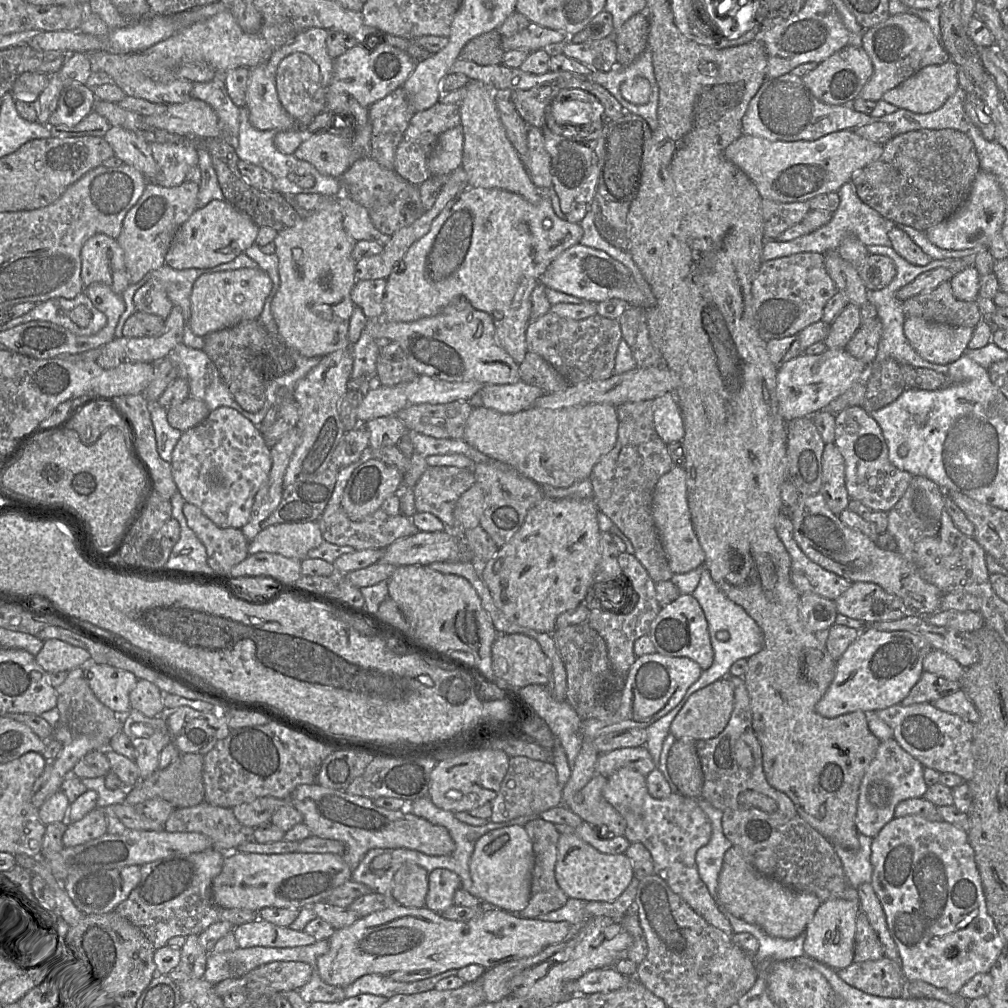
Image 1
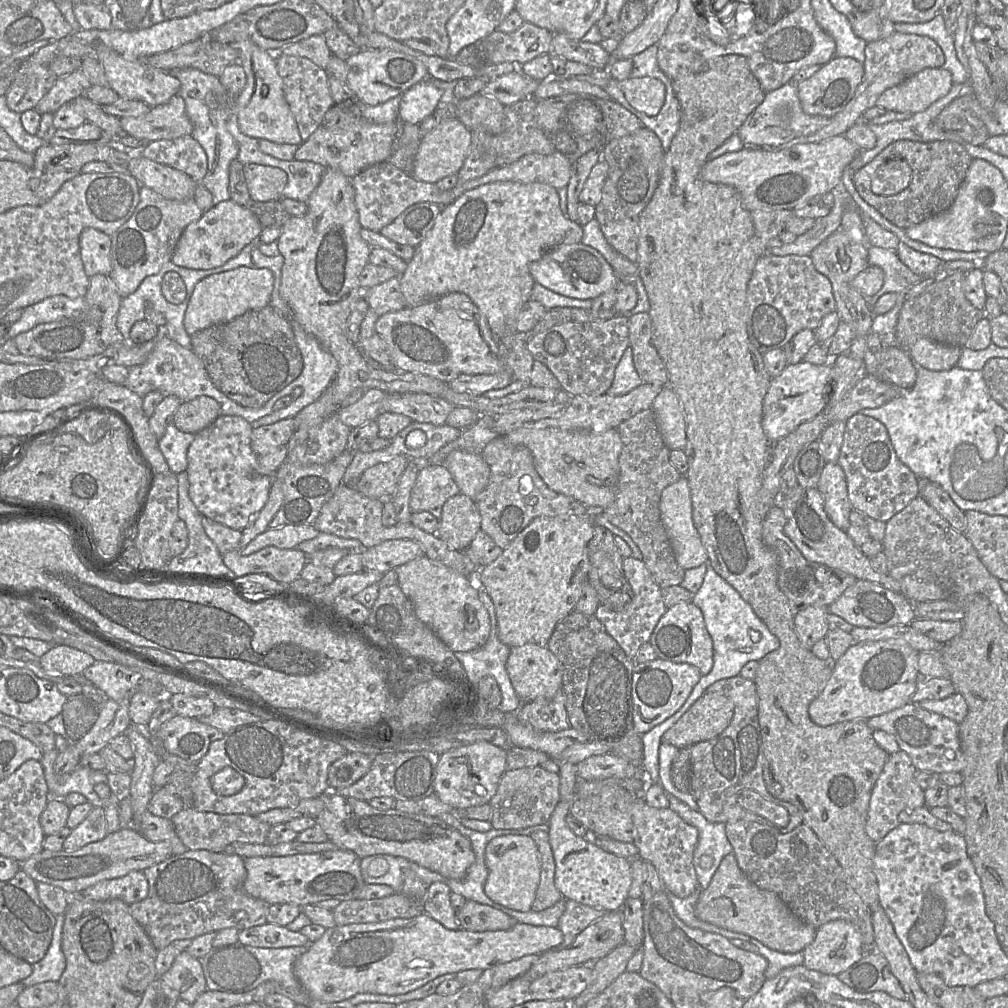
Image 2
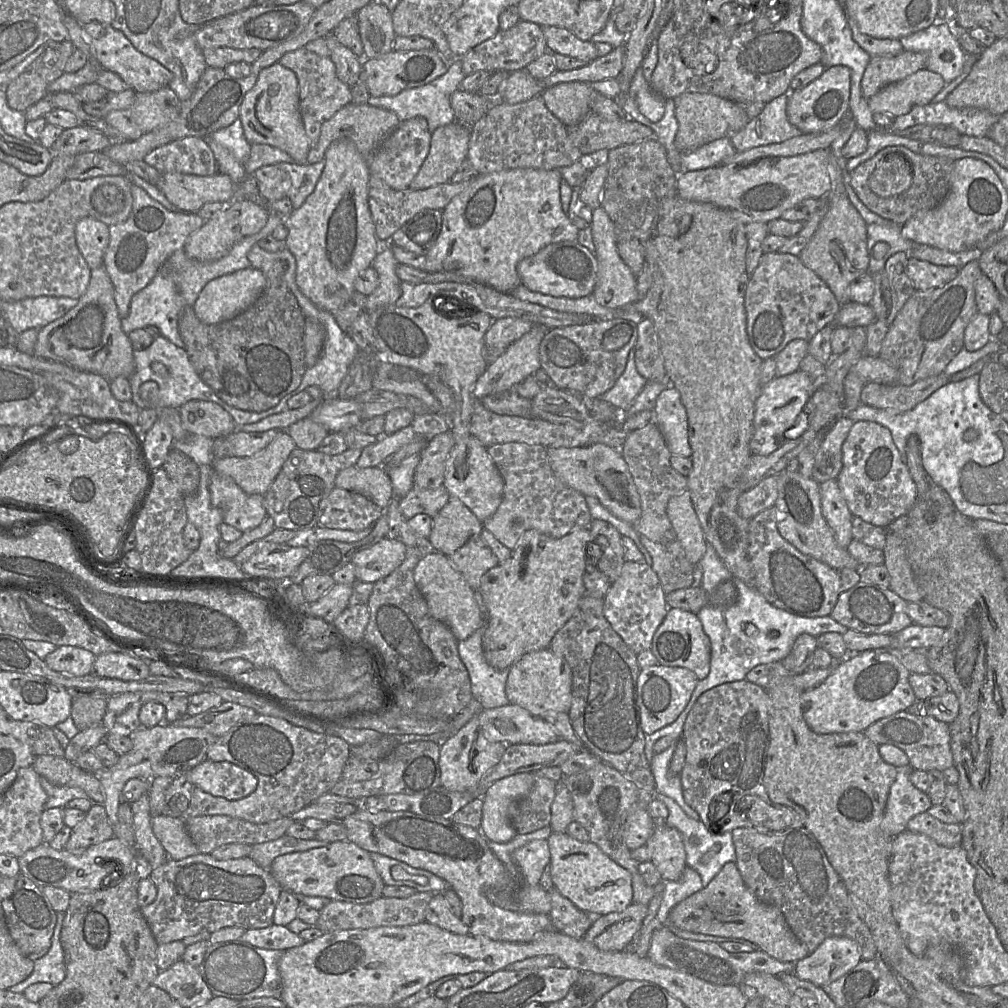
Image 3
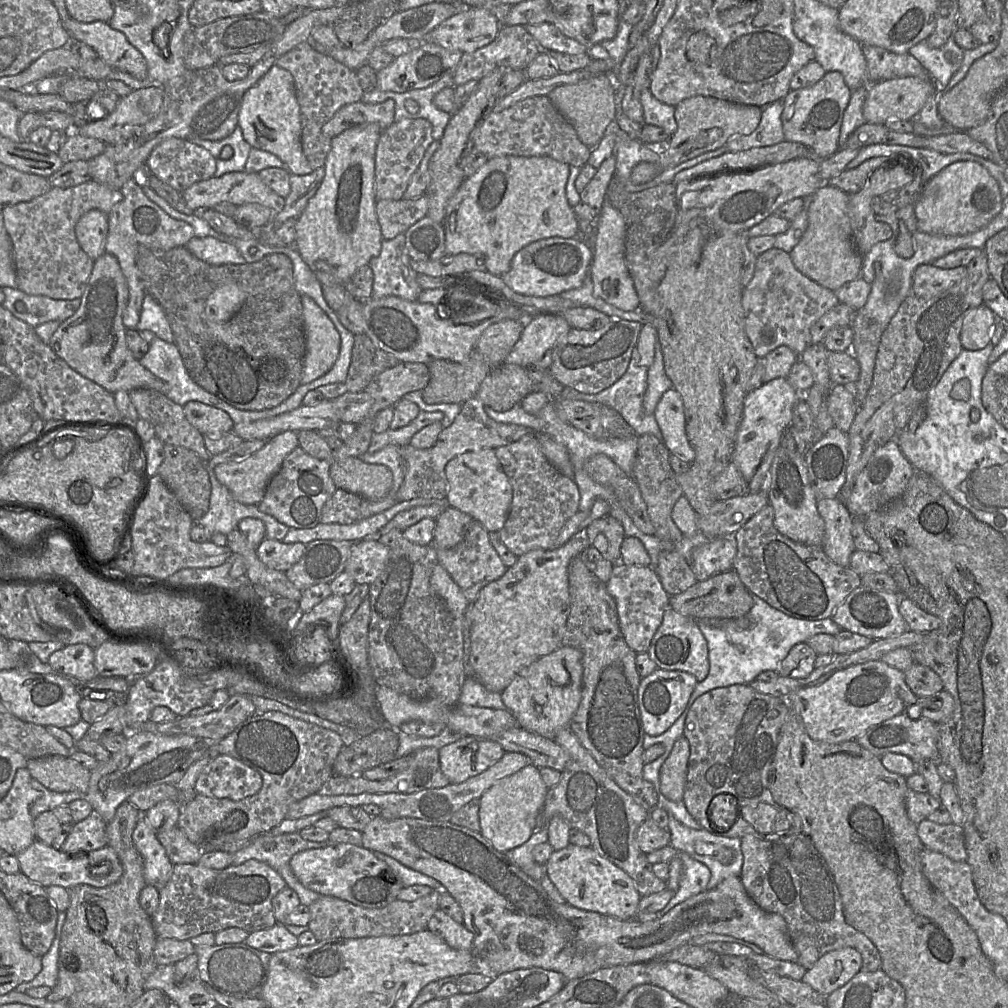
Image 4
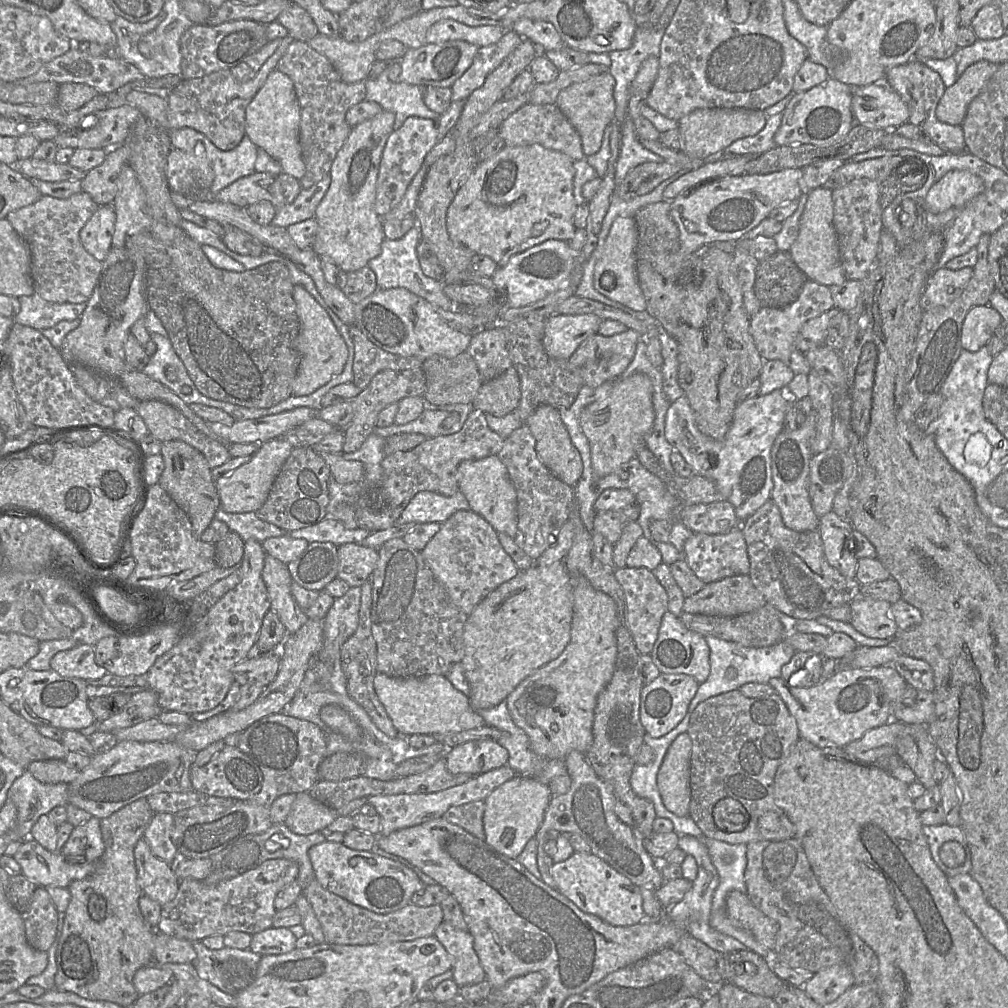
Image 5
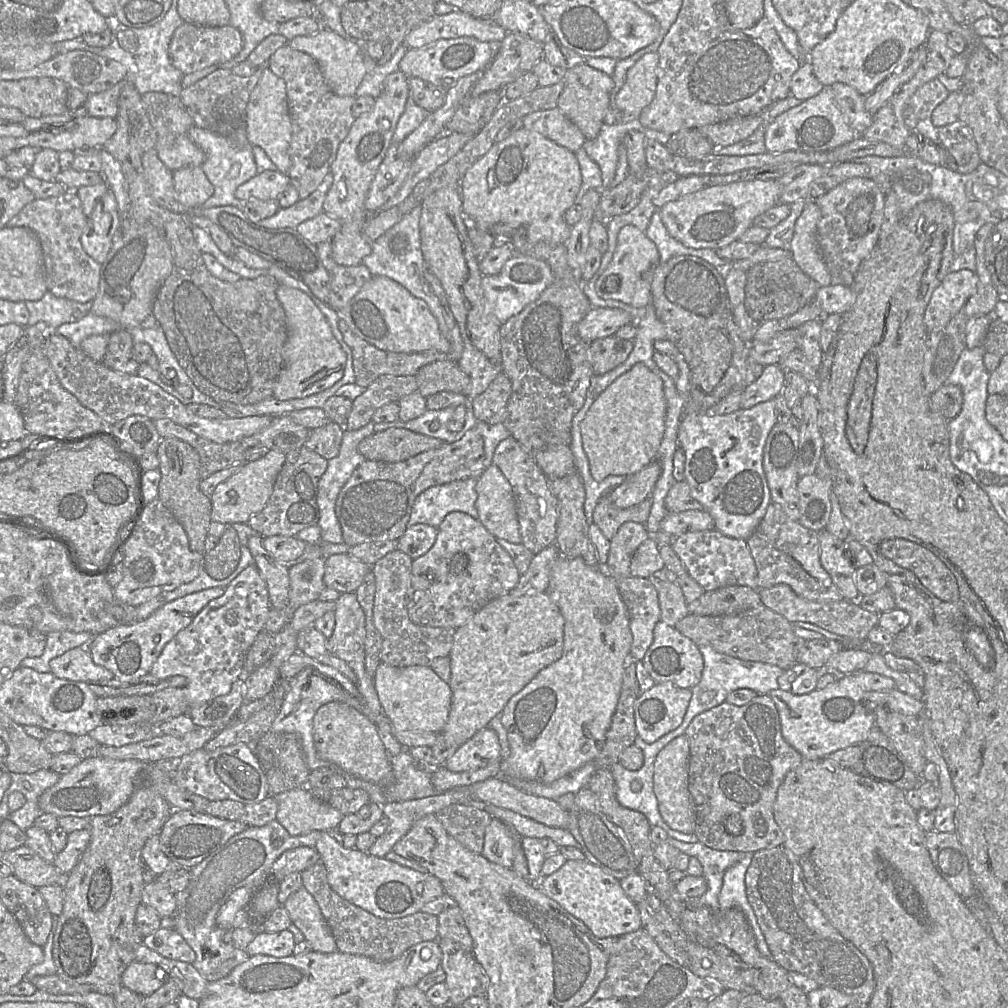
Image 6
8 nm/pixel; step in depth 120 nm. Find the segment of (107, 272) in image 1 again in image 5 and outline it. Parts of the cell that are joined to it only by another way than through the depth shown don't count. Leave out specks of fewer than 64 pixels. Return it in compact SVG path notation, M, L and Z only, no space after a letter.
M112 204L101 205L80 231L84 249L103 262L112 248L116 215Z

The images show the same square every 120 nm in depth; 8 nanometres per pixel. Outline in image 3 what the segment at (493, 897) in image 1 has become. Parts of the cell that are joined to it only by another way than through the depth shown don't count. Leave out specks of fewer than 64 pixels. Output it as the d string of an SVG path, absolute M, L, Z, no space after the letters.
M532 840L513 852L512 859L521 873L523 884L539 885L550 856L547 840Z

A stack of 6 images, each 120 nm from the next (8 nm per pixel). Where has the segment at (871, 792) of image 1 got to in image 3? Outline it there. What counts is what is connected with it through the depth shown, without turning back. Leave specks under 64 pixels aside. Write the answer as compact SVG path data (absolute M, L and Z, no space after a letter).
M910 765L897 768L881 822L881 830L886 836L895 837L903 832L911 818L933 805L928 794L911 783L912 770Z

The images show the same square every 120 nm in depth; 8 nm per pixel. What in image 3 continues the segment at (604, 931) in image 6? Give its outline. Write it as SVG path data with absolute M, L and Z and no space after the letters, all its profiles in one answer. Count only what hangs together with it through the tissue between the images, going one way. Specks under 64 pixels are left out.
M553 832L548 838L550 875L553 886L579 910L593 916L621 912L632 904L632 875L592 843L581 842L567 832Z

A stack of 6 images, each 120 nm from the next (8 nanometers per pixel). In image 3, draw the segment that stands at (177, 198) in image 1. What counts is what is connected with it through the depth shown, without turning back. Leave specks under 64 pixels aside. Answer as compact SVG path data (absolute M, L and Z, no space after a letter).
M132 183L132 211L126 221L109 226L110 242L103 266L111 278L120 318L129 313L132 297L146 287L161 270L161 265L177 250L183 249L190 234L201 228L204 220L195 212L170 211Z

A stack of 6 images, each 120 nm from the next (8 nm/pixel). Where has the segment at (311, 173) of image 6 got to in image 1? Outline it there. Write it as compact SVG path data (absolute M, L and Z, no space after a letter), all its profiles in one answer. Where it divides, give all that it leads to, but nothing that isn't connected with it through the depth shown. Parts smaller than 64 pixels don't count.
M296 52L285 57L279 64L275 77L279 100L296 121L297 127L303 129L326 109L326 89L322 88L319 66L305 53Z

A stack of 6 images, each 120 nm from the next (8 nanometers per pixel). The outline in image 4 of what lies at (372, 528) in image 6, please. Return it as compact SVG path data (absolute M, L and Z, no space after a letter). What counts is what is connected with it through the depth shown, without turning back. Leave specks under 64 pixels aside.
M478 396L467 400L461 405L461 411L453 423L438 435L433 446L417 449L409 445L401 447L401 457L405 464L404 481L397 492L397 502L415 498L446 500L449 492L445 474L447 463L459 454L481 449L496 449L518 441L527 434L537 435L531 428L517 424L506 424L490 418Z

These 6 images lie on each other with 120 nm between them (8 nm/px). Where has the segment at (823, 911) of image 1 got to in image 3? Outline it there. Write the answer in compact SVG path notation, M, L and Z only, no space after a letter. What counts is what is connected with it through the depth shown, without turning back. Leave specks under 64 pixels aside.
M846 936L828 937L815 951L795 963L794 974L817 986L827 987L861 960L855 940Z

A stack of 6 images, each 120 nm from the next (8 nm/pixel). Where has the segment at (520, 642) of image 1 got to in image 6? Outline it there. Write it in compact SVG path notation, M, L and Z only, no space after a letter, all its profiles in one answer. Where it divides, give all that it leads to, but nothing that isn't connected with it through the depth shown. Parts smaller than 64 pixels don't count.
M559 555L550 568L549 592L564 619L562 657L543 668L501 712L510 745L508 758L501 761L501 776L545 784L571 774L600 754L620 697L632 644L629 615L617 580L604 568L590 566L580 557Z

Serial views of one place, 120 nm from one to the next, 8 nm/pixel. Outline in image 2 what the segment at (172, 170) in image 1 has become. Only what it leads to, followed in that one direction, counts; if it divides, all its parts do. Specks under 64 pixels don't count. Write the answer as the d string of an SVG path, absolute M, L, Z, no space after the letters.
M192 135L145 143L141 155L180 170L199 183L208 169L205 150Z

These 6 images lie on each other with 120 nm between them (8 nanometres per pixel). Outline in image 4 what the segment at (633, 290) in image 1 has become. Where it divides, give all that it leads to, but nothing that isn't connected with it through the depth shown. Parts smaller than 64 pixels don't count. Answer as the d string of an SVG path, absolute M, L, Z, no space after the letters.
M551 237L524 247L512 259L510 270L501 278L513 291L526 295L545 297L560 294L582 285L593 259L587 243L576 238Z

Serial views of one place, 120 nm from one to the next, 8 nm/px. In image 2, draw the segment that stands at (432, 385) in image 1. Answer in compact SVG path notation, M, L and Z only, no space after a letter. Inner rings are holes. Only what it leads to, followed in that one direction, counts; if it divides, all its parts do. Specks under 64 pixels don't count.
M505 368L495 374L461 375L448 384L456 393L482 396L486 391L506 387L512 380L510 371ZM367 389L357 402L341 407L337 412L338 418L351 429L375 420L382 412L381 405L385 395L382 390Z

